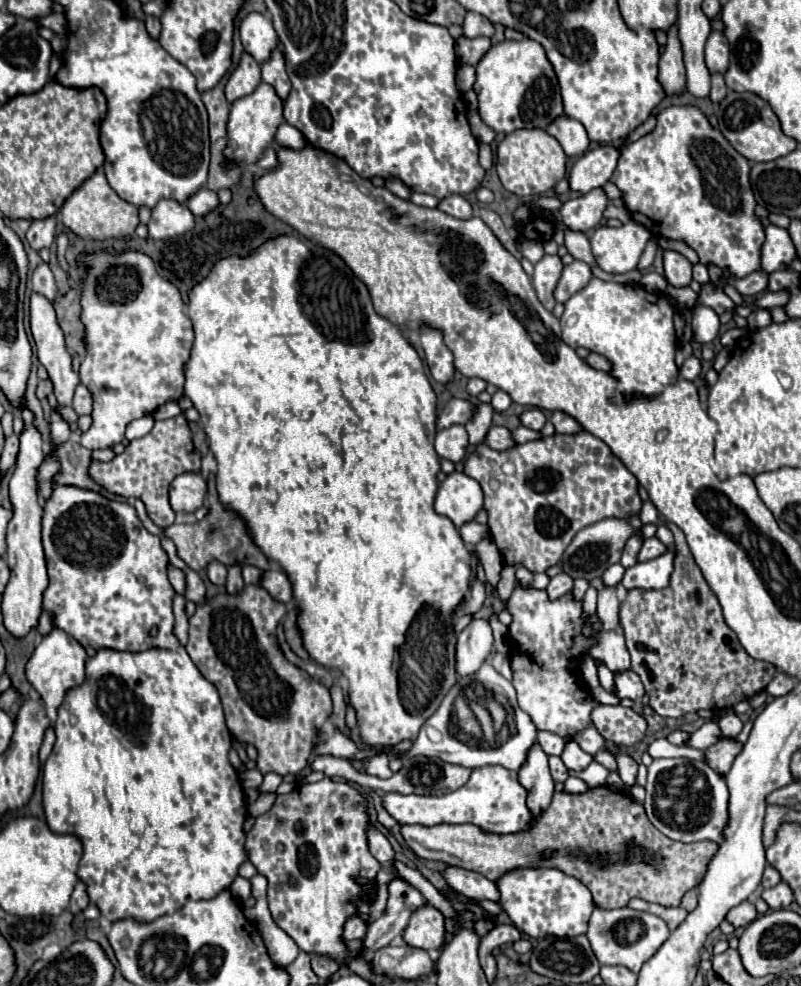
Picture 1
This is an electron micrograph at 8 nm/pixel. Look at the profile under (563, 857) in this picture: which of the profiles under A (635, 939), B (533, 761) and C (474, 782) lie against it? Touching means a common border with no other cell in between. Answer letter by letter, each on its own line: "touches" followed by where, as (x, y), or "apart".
A: touches (611, 908)
B: touches (548, 806)
C: touches (471, 824)

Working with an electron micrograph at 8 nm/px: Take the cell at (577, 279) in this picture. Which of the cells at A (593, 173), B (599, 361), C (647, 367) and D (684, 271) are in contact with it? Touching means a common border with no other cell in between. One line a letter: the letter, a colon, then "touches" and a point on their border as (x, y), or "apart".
A: apart
B: apart
C: touches (578, 290)
D: apart

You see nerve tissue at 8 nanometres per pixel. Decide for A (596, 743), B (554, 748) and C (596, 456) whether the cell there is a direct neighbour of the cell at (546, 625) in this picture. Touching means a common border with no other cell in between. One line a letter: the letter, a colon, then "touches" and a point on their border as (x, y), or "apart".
A: touches (579, 730)
B: touches (552, 732)
C: touches (512, 592)

